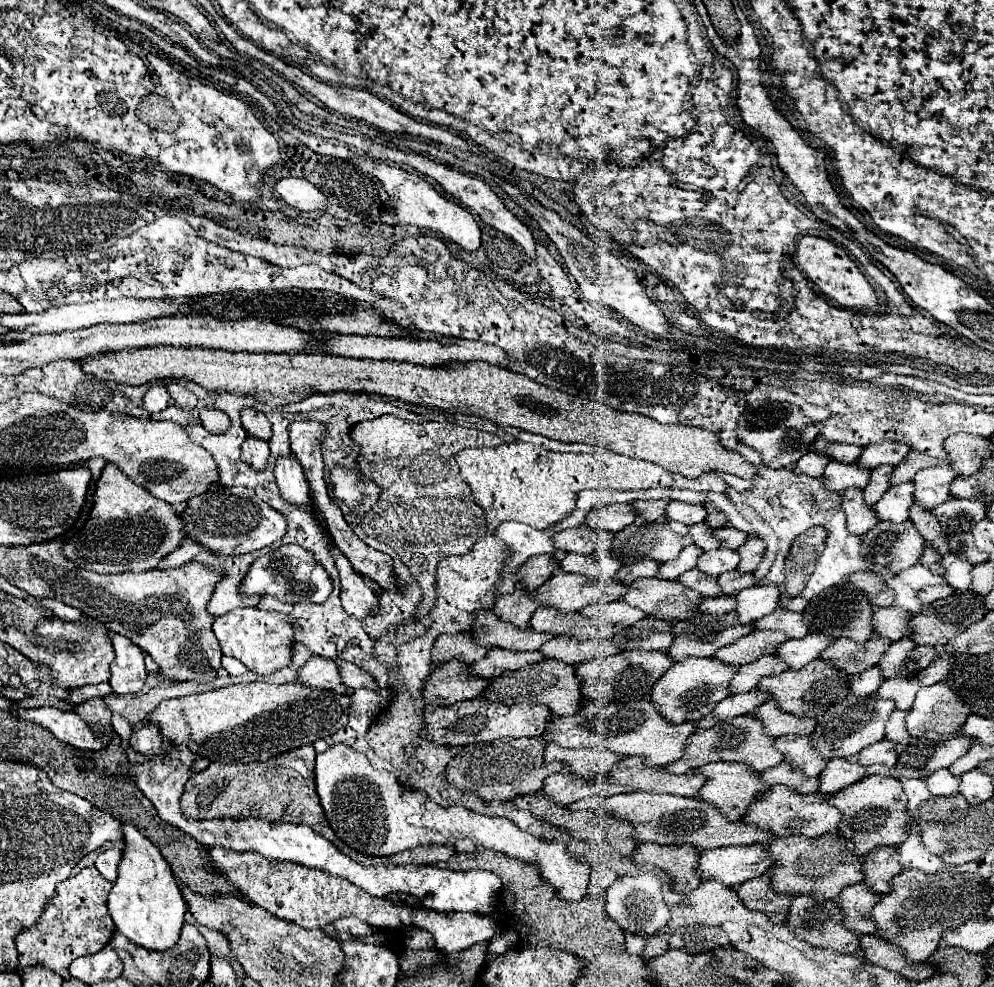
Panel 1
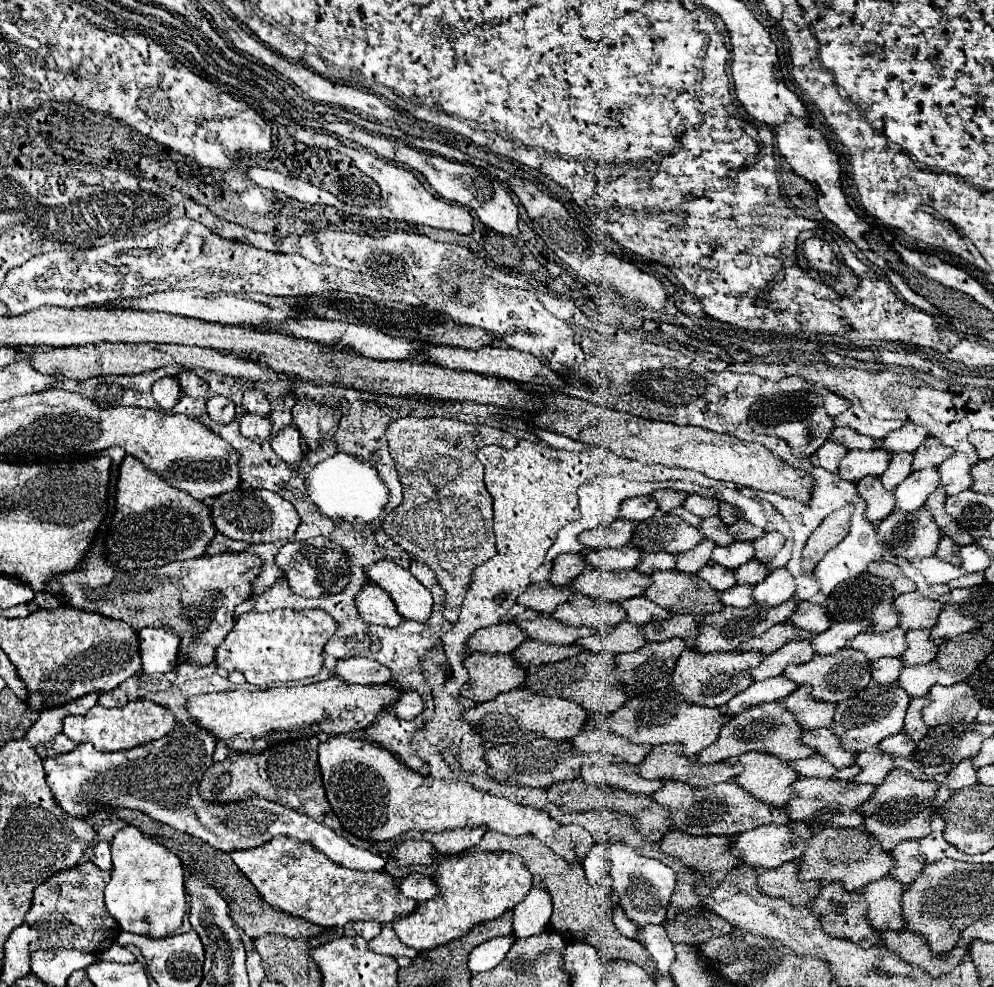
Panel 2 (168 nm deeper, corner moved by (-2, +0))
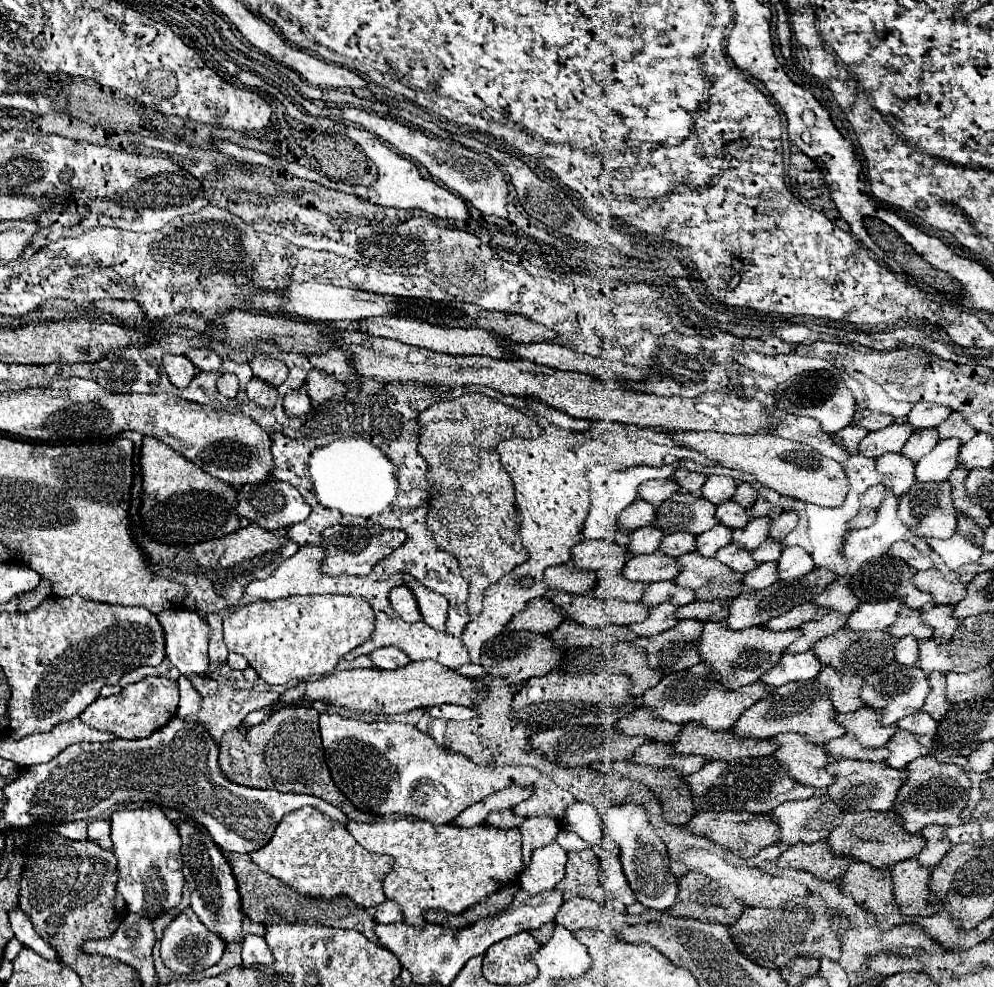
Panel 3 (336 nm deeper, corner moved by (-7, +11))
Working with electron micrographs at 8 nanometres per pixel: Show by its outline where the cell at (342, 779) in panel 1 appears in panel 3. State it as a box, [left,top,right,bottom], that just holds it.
[319,713,577,823]

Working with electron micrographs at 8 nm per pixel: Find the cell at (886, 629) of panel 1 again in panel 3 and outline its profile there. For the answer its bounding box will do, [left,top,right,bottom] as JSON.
[913,569,965,605]

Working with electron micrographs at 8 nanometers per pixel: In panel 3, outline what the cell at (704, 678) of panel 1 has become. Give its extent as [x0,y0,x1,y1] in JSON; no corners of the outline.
[699,623,799,689]

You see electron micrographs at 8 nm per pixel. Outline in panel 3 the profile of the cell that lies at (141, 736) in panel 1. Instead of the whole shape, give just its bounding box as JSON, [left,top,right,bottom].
[79,677,179,739]

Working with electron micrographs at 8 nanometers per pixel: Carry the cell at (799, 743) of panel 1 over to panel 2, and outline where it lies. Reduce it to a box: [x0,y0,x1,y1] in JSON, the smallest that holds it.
[802,728,858,768]

